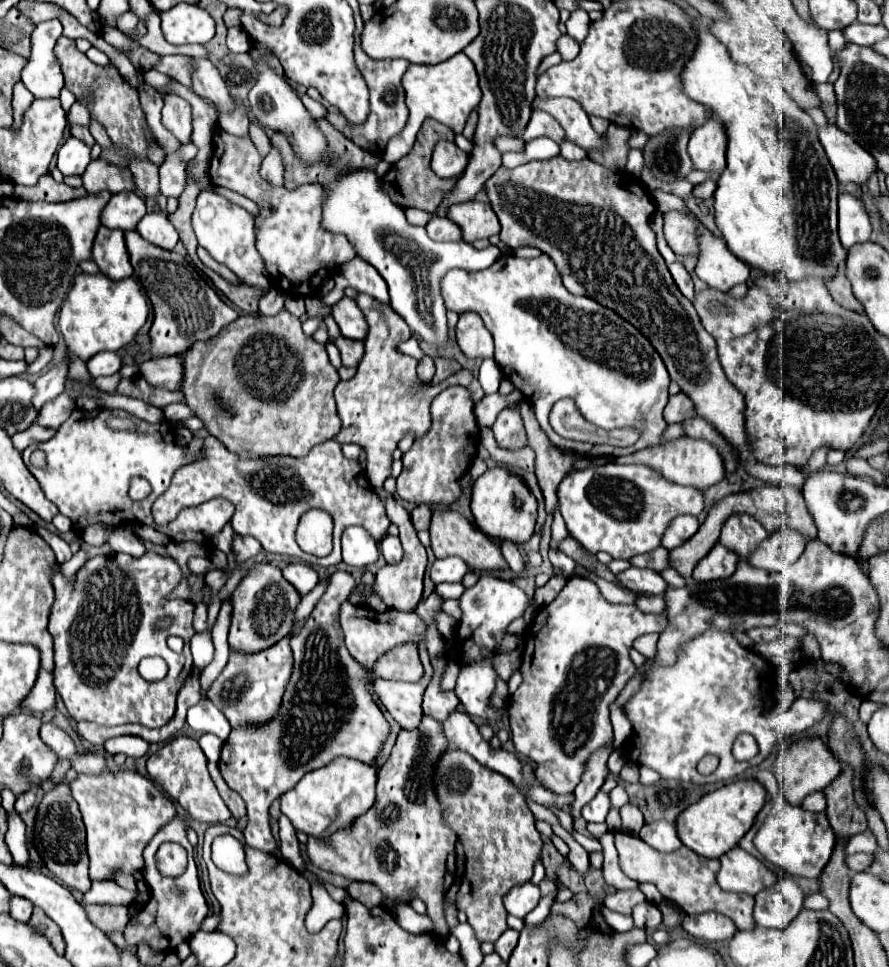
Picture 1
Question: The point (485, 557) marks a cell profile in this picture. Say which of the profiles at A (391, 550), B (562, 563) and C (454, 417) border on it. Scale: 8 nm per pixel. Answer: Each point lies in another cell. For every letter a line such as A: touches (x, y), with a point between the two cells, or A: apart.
A: apart
B: apart
C: touches (440, 506)

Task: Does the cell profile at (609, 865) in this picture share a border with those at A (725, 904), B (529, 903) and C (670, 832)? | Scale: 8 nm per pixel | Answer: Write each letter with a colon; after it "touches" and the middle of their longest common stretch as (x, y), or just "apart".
A: touches (619, 864)
B: apart
C: apart

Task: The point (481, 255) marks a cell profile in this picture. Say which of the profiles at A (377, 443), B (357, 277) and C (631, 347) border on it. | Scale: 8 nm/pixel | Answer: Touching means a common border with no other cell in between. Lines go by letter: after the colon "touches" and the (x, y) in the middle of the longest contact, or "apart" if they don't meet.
A: touches (402, 318)
B: touches (378, 274)
C: touches (465, 270)

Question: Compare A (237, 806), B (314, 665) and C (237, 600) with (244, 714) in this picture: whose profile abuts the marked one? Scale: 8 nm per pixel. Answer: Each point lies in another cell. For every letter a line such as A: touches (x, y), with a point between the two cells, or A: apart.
A: apart
B: touches (282, 695)
C: touches (259, 650)

